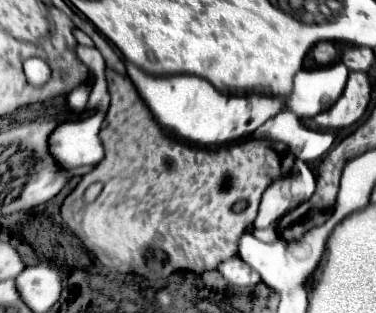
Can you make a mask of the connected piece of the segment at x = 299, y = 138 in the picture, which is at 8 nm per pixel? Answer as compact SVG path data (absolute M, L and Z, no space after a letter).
M278 115L268 120L254 137L286 143L298 159L320 159L335 142L331 132L306 129L296 115Z

